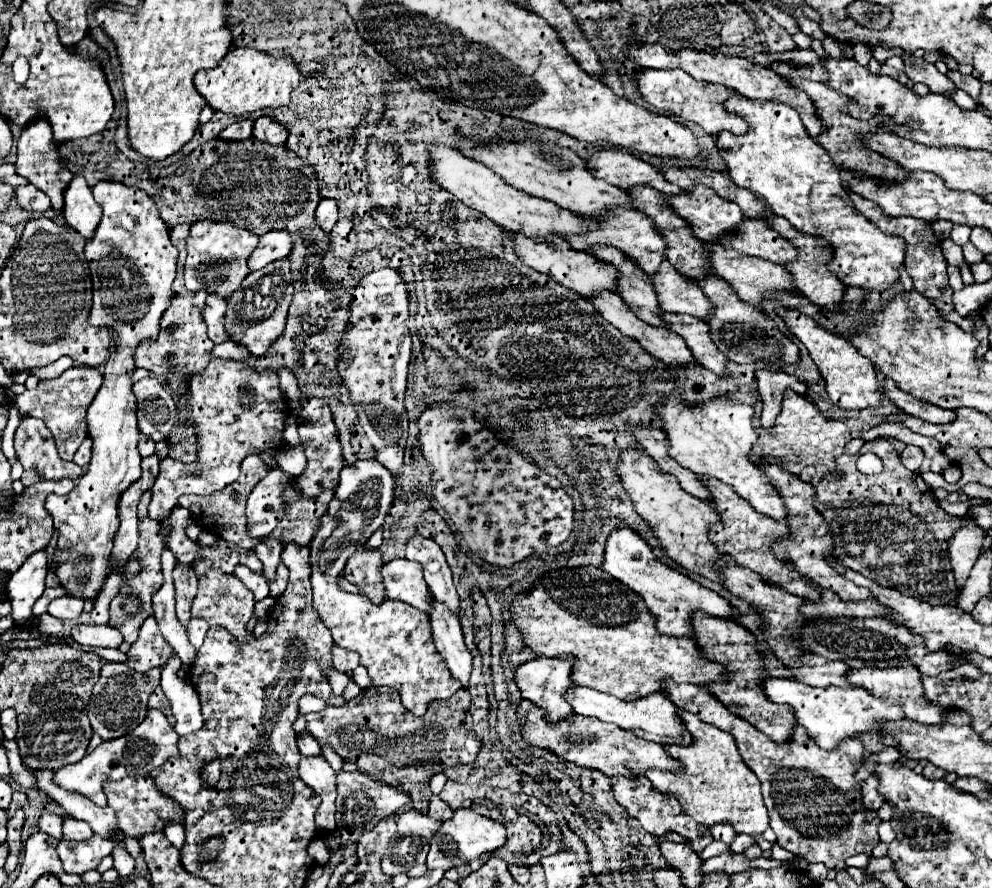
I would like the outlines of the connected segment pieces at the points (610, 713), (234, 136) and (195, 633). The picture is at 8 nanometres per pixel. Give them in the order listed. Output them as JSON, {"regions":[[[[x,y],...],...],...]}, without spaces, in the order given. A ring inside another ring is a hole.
{"regions":[[[[573,686],[569,690],[567,700],[569,700],[569,704],[573,704],[573,710],[577,714],[591,716],[591,718],[597,718],[601,722],[617,724],[619,728],[623,728],[627,732],[633,732],[639,738],[645,738],[645,740],[651,740],[651,742],[659,742],[659,744],[677,744],[677,746],[693,744],[693,738],[691,738],[689,730],[685,728],[685,722],[677,714],[677,706],[663,692],[661,694],[653,694],[653,696],[645,696],[643,700],[625,702],[625,700],[613,698],[609,694],[601,694],[601,692],[583,688],[583,686]]],[[[245,118],[245,120],[229,124],[219,136],[223,140],[247,140],[251,136],[251,132],[253,132],[253,120]]],[[[193,618],[193,620],[189,622],[189,630],[187,630],[187,634],[189,634],[189,642],[191,642],[197,650],[201,648],[207,630],[209,630],[209,624],[205,624],[205,620],[197,620],[197,618]]]]}

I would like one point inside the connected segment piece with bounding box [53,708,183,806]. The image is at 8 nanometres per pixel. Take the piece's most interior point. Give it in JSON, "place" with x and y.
{"place":[139,752]}

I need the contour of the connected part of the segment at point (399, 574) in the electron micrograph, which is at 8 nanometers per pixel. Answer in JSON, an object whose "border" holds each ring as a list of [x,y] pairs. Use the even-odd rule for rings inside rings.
{"border":[[[399,558],[399,560],[387,562],[381,574],[383,574],[387,598],[407,602],[427,614],[431,612],[433,594],[429,592],[429,586],[425,584],[421,564],[411,562],[407,558]]]}

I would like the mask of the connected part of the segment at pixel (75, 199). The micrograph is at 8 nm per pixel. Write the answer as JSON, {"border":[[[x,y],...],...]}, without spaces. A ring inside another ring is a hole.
{"border":[[[75,174],[69,186],[63,192],[63,216],[67,224],[83,234],[83,238],[93,236],[99,220],[101,220],[101,206],[93,200],[89,184],[83,176]]]}

